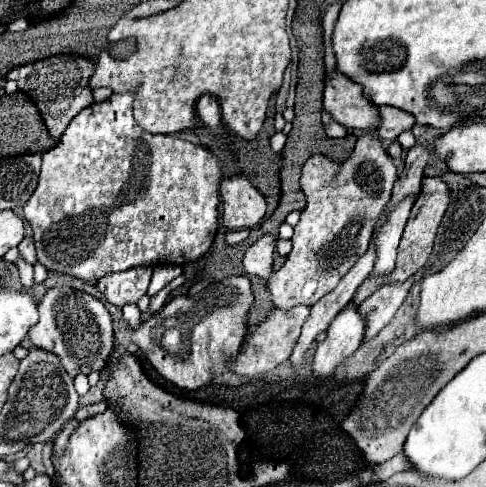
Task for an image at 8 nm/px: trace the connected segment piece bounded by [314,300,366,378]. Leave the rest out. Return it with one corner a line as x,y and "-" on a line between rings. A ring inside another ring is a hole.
352,300
330,322
326,340
320,342
316,348
314,376
318,378
332,376
336,366
358,350
362,342
362,332
366,332
366,320
362,320
358,308
360,304

